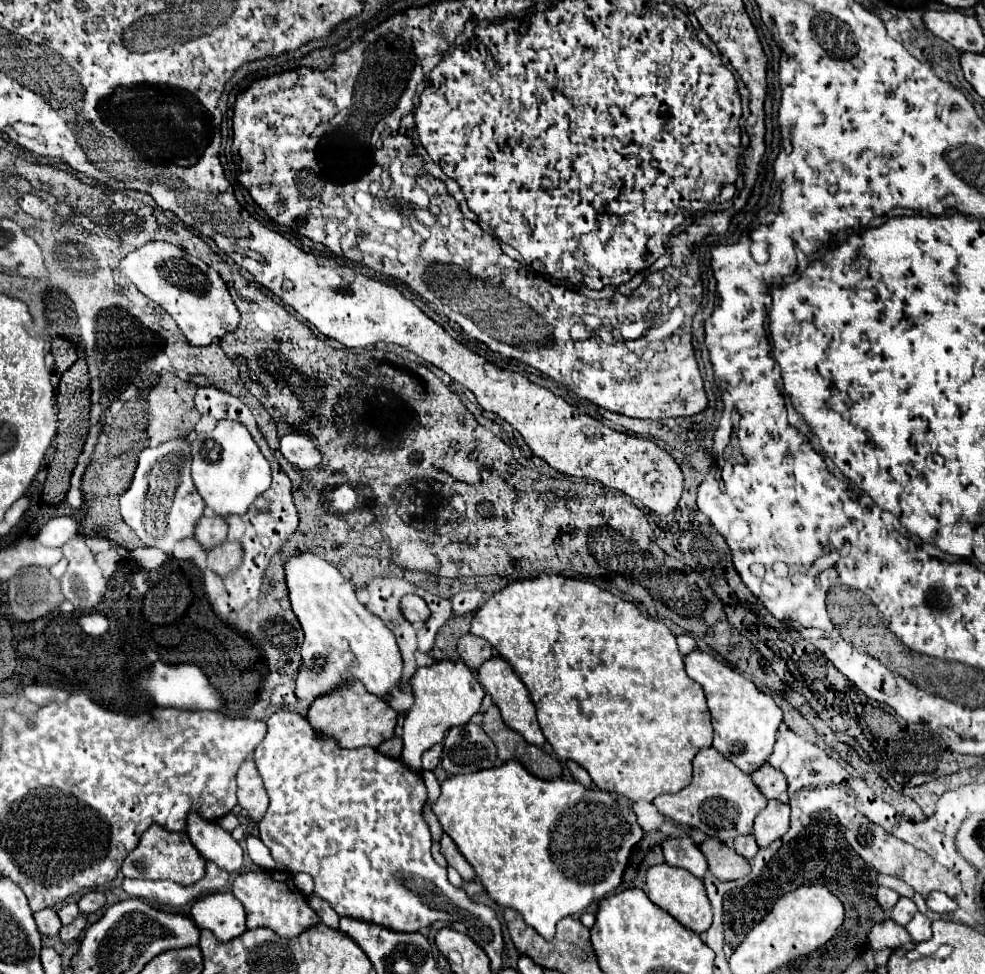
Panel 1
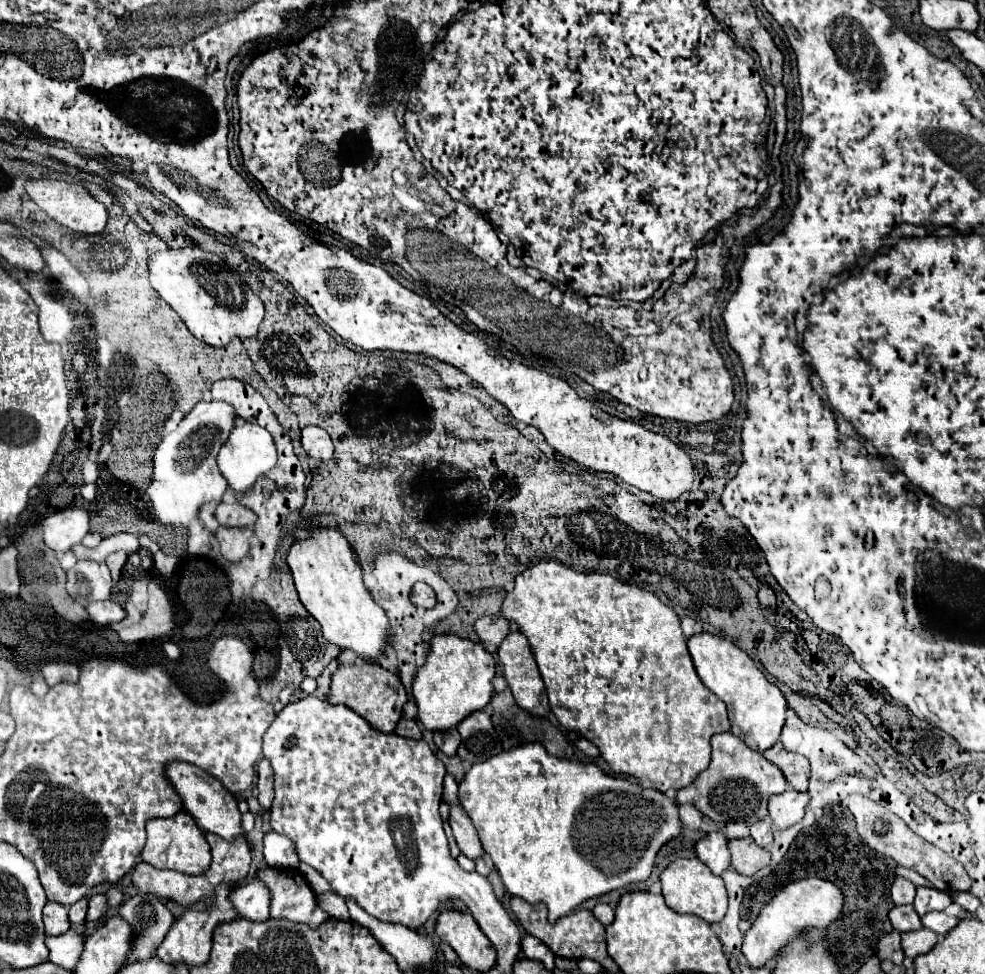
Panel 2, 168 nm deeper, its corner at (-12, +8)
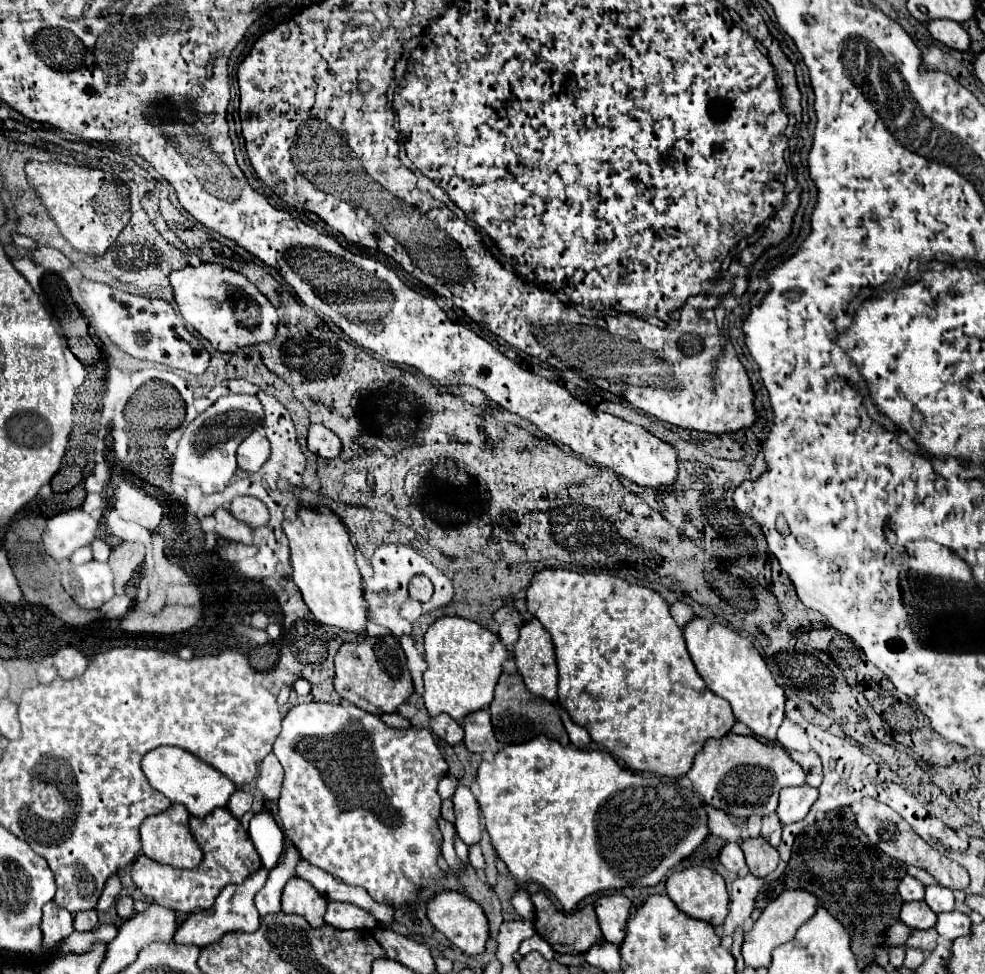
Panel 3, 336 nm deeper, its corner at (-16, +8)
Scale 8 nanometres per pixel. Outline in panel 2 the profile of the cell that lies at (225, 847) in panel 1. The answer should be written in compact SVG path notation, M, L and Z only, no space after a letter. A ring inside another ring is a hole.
M174 761L170 765L166 765L164 775L168 779L168 783L172 785L172 789L180 795L184 809L194 817L196 825L202 831L210 831L216 833L228 841L236 839L238 835L246 835L244 829L240 827L240 811L236 805L236 797L212 775L208 775L204 769L192 765L192 763L184 763L184 761Z

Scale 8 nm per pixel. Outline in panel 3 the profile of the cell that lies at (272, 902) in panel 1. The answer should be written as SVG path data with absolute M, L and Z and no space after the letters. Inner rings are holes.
M292 877L282 891L282 911L302 915L312 927L324 925L328 901L304 879Z

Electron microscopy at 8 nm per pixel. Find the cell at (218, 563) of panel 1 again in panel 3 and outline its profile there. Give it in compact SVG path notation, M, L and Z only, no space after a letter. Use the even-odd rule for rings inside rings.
M220 507L216 513L216 533L228 541L234 543L244 543L244 545L252 545L252 527L238 521L236 517L230 515L230 511L226 507Z

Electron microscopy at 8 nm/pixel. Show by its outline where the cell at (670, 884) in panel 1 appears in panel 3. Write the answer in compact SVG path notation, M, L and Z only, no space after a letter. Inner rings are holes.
M692 865L692 867L686 867L686 869L678 871L678 873L672 873L666 879L666 893L676 903L676 907L680 911L684 911L690 917L708 921L714 927L722 925L726 915L728 915L726 883L724 883L722 875L716 873L714 869L708 869L708 867L702 867L702 865Z

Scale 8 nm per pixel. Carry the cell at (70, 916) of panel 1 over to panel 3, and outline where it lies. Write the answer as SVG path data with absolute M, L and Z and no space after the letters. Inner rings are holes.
M78 911L74 915L74 929L76 931L92 931L98 927L96 911Z

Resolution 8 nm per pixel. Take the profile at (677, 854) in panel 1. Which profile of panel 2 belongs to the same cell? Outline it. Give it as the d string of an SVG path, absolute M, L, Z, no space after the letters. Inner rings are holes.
M708 833L702 841L698 841L696 855L712 869L714 875L722 875L722 871L730 867L728 839L722 833Z

